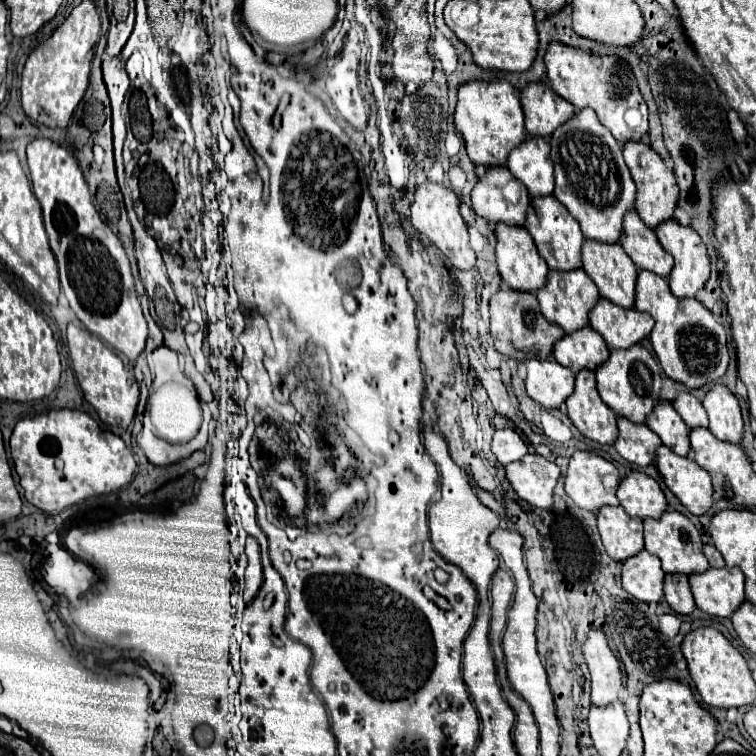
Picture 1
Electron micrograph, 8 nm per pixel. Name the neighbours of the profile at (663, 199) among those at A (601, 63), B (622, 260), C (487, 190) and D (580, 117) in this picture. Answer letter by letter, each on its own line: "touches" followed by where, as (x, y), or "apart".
A: touches (630, 141)
B: apart
C: apart
D: touches (630, 176)

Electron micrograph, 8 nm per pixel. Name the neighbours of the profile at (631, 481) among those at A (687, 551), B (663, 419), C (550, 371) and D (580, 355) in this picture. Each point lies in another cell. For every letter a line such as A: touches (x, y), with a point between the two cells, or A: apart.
A: touches (655, 519)
B: apart
C: apart
D: apart

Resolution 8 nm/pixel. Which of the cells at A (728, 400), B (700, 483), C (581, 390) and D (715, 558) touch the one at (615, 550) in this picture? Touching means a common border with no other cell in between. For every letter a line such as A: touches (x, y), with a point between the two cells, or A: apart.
A: apart
B: apart
C: apart
D: apart

